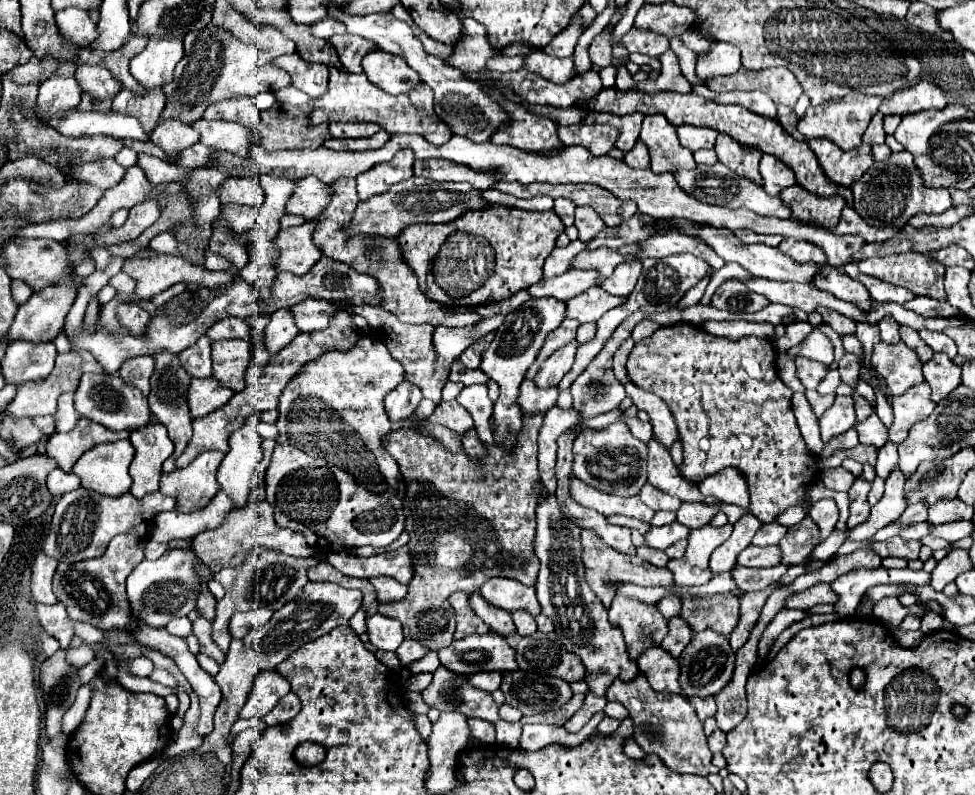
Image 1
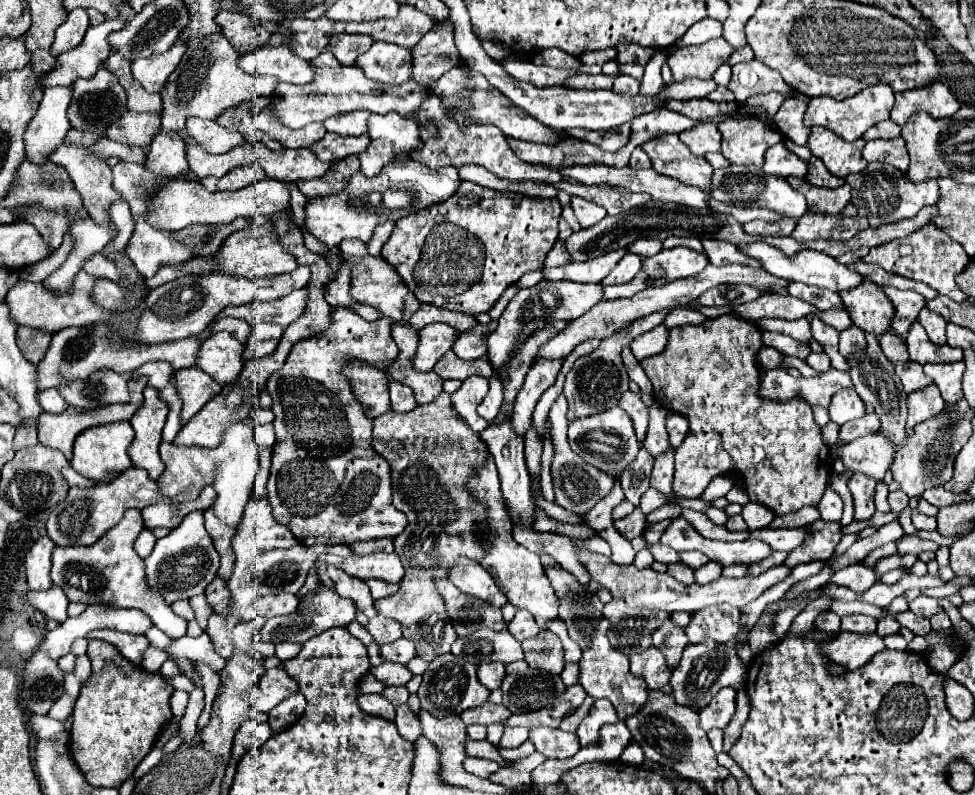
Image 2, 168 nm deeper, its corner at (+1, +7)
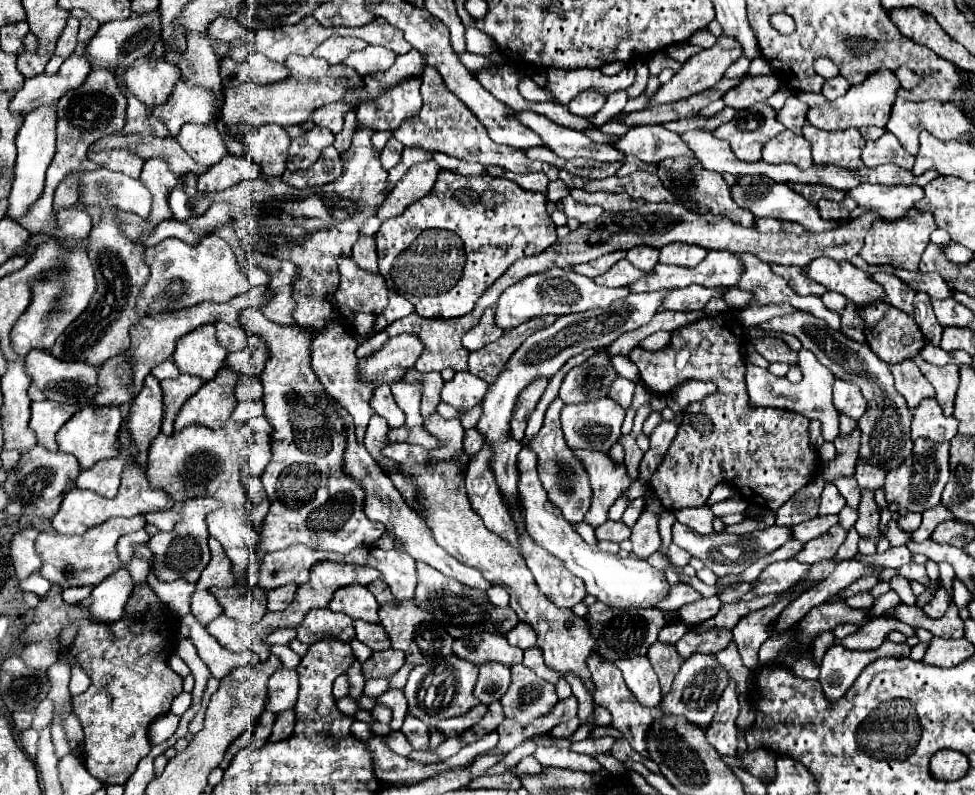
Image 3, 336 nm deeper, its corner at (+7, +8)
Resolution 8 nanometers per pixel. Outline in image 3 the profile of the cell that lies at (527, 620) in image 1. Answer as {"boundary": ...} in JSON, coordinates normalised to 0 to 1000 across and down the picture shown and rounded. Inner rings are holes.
{"boundary":[[[532,782],[528,790],[524,790],[520,795],[520,805],[524,805],[524,810],[530,815],[541,818],[541,815],[549,813],[549,792],[543,785]]]}

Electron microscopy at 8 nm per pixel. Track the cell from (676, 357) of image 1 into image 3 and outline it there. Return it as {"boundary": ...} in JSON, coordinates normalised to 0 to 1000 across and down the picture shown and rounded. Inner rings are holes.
{"boundary":[[[742,392],[742,395],[733,395],[733,397],[723,397],[717,405],[690,415],[686,435],[676,443],[662,443],[657,438],[651,438],[645,445],[645,453],[655,463],[657,478],[670,494],[686,496],[691,487],[703,478],[729,478],[737,488],[735,496],[713,506],[713,513],[709,513],[709,508],[703,513],[705,523],[713,523],[713,518],[721,518],[721,523],[725,523],[725,528],[729,528],[729,543],[713,543],[713,538],[709,538],[709,528],[701,528],[701,533],[696,533],[696,543],[692,548],[680,584],[668,601],[668,611],[676,621],[678,634],[688,644],[698,642],[698,639],[723,636],[729,616],[735,609],[748,609],[768,634],[795,644],[815,619],[819,619],[824,611],[828,611],[842,589],[840,571],[834,564],[834,558],[830,556],[830,531],[832,528],[828,528],[826,523],[819,523],[817,518],[768,511],[768,498],[766,498],[766,488],[764,488],[764,453],[760,445],[762,433],[764,433],[764,413],[762,413],[760,403],[752,392]],[[698,440],[705,440],[705,449],[701,449],[703,455],[699,455],[699,449],[692,449],[693,457],[690,457],[690,448],[696,445]]]}

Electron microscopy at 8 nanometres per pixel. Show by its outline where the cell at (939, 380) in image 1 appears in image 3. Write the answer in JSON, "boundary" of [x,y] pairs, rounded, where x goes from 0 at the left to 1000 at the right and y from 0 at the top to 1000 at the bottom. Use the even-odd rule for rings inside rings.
{"boundary":[[[943,448],[938,450],[943,465],[947,468],[947,473],[957,483],[959,488],[959,503],[963,506],[965,516],[969,523],[977,521],[977,503],[979,503],[979,491],[984,483],[984,460],[979,458],[971,458],[967,463],[957,460],[947,455]]]}

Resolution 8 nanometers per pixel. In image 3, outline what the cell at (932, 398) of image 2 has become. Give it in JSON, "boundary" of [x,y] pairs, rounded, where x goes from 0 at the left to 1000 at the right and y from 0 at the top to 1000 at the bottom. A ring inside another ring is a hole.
{"boundary":[[[951,501],[938,513],[934,551],[953,551],[957,556],[975,553],[982,546],[982,528],[977,523],[969,523],[959,501]]]}

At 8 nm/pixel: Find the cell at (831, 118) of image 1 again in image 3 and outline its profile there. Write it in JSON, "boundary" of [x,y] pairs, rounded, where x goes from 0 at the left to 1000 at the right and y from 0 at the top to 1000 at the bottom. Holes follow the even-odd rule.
{"boundary":[[[899,88],[885,106],[873,108],[867,121],[850,128],[842,117],[818,116],[817,122],[831,135],[828,153],[836,161],[844,164],[865,164],[865,161],[885,161],[885,158],[908,158],[912,151],[912,141],[918,126],[918,116],[922,111],[922,101],[914,88]]]}

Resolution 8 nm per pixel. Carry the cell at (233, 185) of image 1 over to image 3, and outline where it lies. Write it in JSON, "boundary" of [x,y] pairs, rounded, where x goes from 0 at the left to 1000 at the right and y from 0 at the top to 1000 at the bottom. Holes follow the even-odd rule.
{"boundary":[[[233,194],[225,206],[216,209],[214,216],[202,221],[204,242],[227,242],[237,234],[243,234],[249,226],[259,226],[266,221],[266,209],[255,199],[243,199]]]}

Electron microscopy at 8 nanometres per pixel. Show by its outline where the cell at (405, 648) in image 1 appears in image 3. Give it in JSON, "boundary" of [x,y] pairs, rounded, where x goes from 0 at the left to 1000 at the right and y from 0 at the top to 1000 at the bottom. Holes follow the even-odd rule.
{"boundary":[[[397,815],[395,820],[383,820],[383,825],[376,833],[372,833],[372,845],[376,853],[403,850],[413,835],[415,823],[405,815]]]}

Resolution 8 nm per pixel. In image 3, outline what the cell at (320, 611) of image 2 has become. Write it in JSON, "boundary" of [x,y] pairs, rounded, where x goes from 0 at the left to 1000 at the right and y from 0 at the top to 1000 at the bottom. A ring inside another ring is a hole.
{"boundary":[[[321,765],[321,770],[311,777],[311,785],[307,785],[305,803],[313,810],[321,810],[333,800],[358,808],[364,800],[362,780],[350,770],[339,770],[337,765]]]}

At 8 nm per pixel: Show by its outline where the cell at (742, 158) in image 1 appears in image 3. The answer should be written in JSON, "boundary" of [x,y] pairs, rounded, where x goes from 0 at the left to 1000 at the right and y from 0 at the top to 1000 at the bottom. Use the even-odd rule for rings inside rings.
{"boundary":[[[774,131],[762,141],[756,141],[752,151],[739,156],[731,169],[746,176],[754,196],[762,204],[781,201],[781,186],[785,179],[801,169],[805,158],[797,153],[795,138],[787,131]]]}

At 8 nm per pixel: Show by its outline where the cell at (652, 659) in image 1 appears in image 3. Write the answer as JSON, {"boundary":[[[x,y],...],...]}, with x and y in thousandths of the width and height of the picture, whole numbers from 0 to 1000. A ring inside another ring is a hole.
{"boundary":[[[649,825],[631,833],[633,840],[639,845],[643,865],[651,873],[651,878],[662,888],[676,888],[678,886],[678,863],[672,843],[664,825]]]}

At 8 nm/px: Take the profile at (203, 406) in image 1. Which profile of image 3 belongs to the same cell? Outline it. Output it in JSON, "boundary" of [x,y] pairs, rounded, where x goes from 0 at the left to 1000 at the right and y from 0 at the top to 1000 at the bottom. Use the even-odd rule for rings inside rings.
{"boundary":[[[184,470],[177,478],[167,478],[165,481],[167,503],[169,503],[169,523],[167,523],[167,538],[165,538],[167,546],[171,546],[171,548],[177,546],[177,531],[179,531],[186,511],[206,486],[208,486],[208,478],[202,475],[202,473],[196,473],[196,470]]]}

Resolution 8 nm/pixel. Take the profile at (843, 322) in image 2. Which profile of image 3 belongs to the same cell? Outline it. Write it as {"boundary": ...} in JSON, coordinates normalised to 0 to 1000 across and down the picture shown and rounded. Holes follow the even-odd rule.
{"boundary":[[[852,365],[846,367],[842,372],[842,377],[844,377],[844,382],[848,387],[852,387],[852,392],[861,392],[861,395],[865,395],[865,387],[869,382],[869,375],[867,372],[861,372],[861,367],[852,367]]]}

